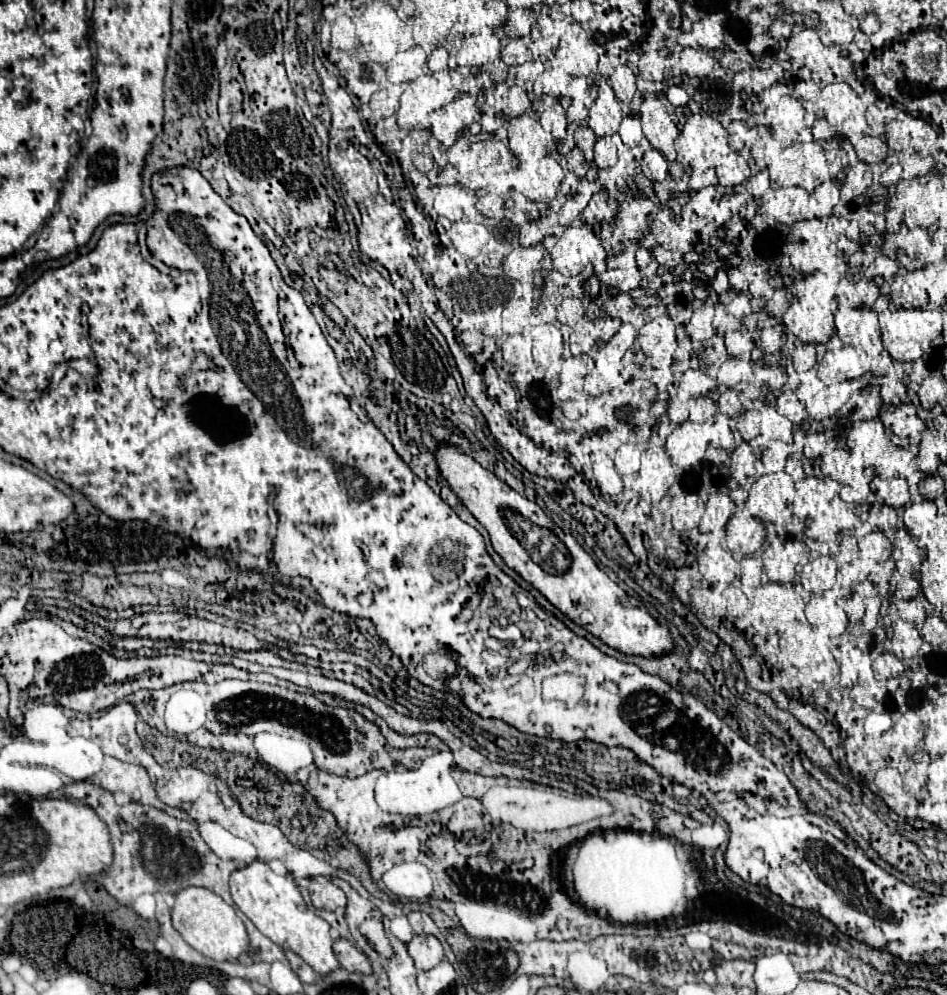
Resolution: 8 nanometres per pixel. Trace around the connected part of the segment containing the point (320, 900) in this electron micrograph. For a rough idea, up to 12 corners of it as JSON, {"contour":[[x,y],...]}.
{"contour":[[311,879],[317,909],[345,907],[345,893],[329,879]]}

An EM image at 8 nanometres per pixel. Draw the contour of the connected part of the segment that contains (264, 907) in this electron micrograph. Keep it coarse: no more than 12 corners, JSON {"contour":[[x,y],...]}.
{"contour":[[253,861],[229,879],[235,905],[321,977],[339,967],[329,923],[291,875]]}

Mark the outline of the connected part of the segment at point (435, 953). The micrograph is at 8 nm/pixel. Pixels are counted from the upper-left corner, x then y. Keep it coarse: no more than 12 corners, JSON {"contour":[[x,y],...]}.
{"contour":[[415,935],[407,943],[417,969],[445,959],[435,935]]}

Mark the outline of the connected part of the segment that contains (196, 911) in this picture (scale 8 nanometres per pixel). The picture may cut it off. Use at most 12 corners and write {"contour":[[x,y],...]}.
{"contour":[[205,887],[175,893],[173,927],[213,961],[249,937],[235,909]]}

